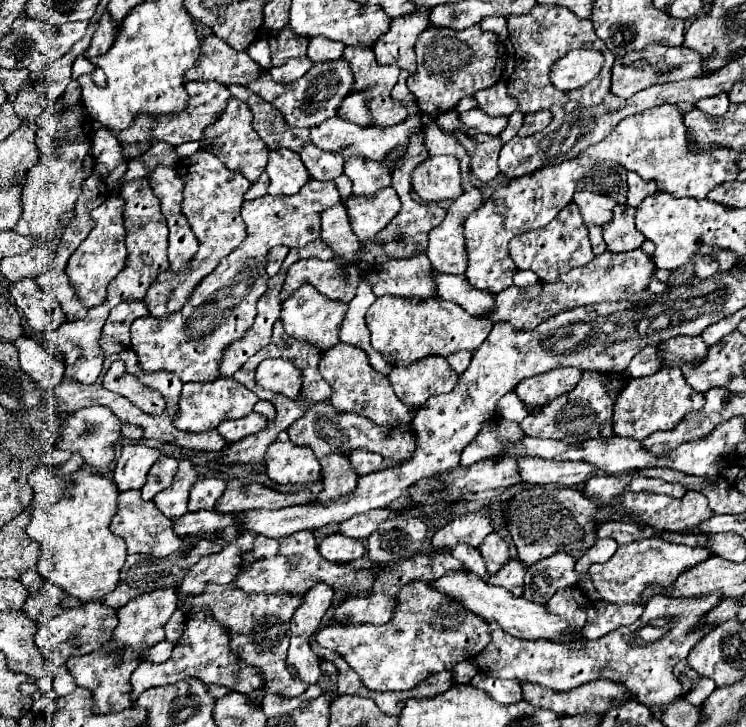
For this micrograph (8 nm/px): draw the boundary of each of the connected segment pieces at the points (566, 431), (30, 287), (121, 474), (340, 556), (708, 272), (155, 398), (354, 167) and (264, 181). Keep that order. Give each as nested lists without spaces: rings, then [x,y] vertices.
[[[583,372],[583,378],[573,392],[551,400],[543,406],[539,414],[529,414],[525,420],[519,422],[519,428],[525,432],[525,436],[579,444],[583,440],[599,438],[599,426],[609,418],[613,418],[613,400],[607,394],[607,388],[603,388],[603,374]]]
[[[27,278],[27,280],[11,282],[9,292],[15,300],[15,306],[23,312],[27,324],[33,330],[51,332],[65,322],[59,302],[51,294],[45,294],[35,284],[35,280]]]
[[[129,442],[121,446],[121,456],[115,468],[115,484],[123,490],[141,490],[145,486],[145,478],[149,468],[157,462],[159,450],[149,448],[145,444]]]
[[[331,534],[319,544],[319,552],[329,562],[347,564],[347,562],[353,562],[353,560],[361,558],[365,554],[365,546],[363,546],[363,542],[359,542],[355,538]]]
[[[697,256],[693,260],[695,264],[695,276],[699,280],[705,280],[705,278],[711,278],[717,270],[719,270],[719,262],[713,258],[713,256]]]
[[[121,360],[113,362],[107,376],[103,378],[103,386],[115,394],[125,396],[147,414],[161,414],[166,405],[162,395],[142,384],[135,376],[121,370]]]
[[[363,156],[347,158],[345,174],[353,182],[355,196],[373,196],[377,190],[391,186],[391,168],[385,162],[381,164]]]
[[[263,172],[263,174],[259,176],[259,180],[253,182],[251,188],[245,192],[245,198],[247,198],[247,200],[257,200],[257,198],[265,196],[265,194],[267,194],[267,184],[269,184],[269,176]]]

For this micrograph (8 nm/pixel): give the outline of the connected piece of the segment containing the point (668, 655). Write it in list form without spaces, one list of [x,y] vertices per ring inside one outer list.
[[[721,592],[697,598],[657,594],[645,604],[645,612],[635,624],[617,628],[599,640],[579,640],[573,644],[519,640],[503,632],[499,624],[489,622],[491,642],[479,654],[477,666],[495,678],[517,678],[521,682],[533,682],[557,692],[567,692],[581,684],[607,678],[627,684],[627,690],[635,692],[637,702],[643,702],[645,706],[667,706],[681,698],[681,684],[673,674],[673,666],[677,660],[683,660],[705,634],[711,632],[711,626],[701,626],[701,618],[721,600]]]

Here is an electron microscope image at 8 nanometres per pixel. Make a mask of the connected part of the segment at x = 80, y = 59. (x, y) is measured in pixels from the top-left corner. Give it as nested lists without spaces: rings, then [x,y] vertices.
[[[83,54],[79,55],[73,64],[72,79],[76,80],[82,75],[91,76],[94,70],[95,66]]]

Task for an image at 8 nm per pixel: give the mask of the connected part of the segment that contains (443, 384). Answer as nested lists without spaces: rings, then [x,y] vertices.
[[[431,356],[431,360],[421,360],[419,364],[411,364],[407,368],[393,368],[389,372],[389,380],[397,398],[407,406],[423,406],[427,398],[451,392],[459,380],[459,374],[449,366],[447,360],[439,360],[439,356]]]

